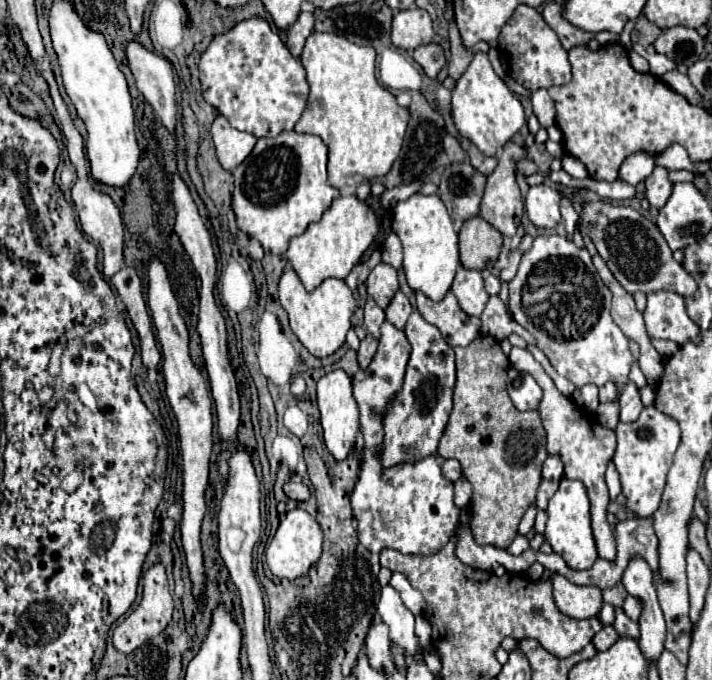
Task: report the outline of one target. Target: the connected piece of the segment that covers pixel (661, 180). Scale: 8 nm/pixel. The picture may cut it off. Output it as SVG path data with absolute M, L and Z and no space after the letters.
M656 166L650 178L646 180L646 198L650 206L662 208L670 198L670 190L672 190L672 182L668 180L668 170L662 166Z

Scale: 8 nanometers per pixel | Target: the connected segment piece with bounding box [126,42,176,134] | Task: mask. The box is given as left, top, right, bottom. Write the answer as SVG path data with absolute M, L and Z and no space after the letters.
M130 42L126 48L130 70L136 78L136 88L144 100L154 108L164 128L174 134L176 128L176 84L172 64L154 52L148 52L142 44Z

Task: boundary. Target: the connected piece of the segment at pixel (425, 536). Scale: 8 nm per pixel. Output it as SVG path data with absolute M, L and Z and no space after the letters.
M390 322L382 324L378 352L364 370L364 380L354 382L354 400L360 410L360 432L364 436L358 482L350 494L350 506L358 520L358 540L370 552L394 548L402 554L430 556L448 544L456 530L460 508L454 504L454 486L442 474L438 456L428 456L414 464L382 468L382 418L392 398L402 390L406 364L410 358L410 342L402 330Z

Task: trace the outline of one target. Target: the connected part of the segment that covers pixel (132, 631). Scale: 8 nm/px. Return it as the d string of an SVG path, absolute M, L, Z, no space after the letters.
M154 564L144 574L144 592L142 592L140 604L134 608L134 612L128 618L116 626L112 634L112 642L114 642L116 650L132 652L132 650L140 648L144 642L156 638L170 624L172 612L174 612L174 602L172 602L170 590L168 590L168 580L166 580L164 566L162 564Z

